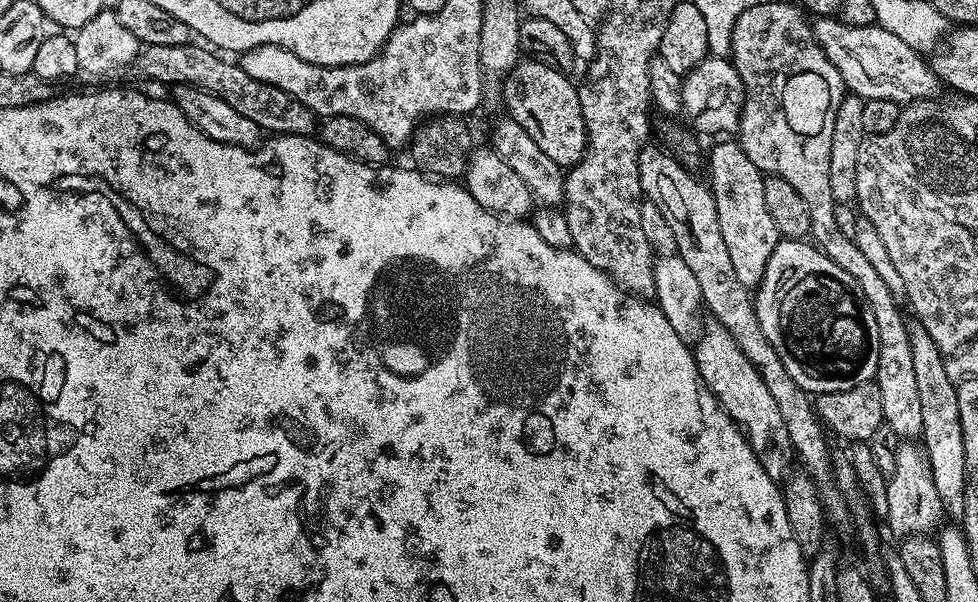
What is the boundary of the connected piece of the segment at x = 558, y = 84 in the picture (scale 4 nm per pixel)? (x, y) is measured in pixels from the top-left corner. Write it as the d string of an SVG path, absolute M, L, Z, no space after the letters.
M521 59L510 75L502 81L504 102L508 106L507 115L542 150L559 168L573 168L588 149L588 135L584 129L582 106L580 105L580 90L575 83L568 81L569 77L559 68L551 68L540 60Z

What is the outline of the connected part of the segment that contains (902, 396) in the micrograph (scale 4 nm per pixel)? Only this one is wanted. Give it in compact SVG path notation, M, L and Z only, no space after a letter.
M762 2L758 6L750 6L750 10L742 10L734 26L730 59L744 87L744 109L740 115L738 142L742 150L746 150L746 158L750 158L750 162L754 162L760 172L785 179L794 186L810 212L810 236L816 247L835 264L842 266L842 270L846 270L846 274L850 274L858 286L862 286L862 294L866 294L866 302L870 302L874 310L874 322L878 325L878 368L874 383L882 394L882 414L887 431L892 434L897 432L900 438L919 437L923 430L922 405L914 379L914 357L910 355L909 321L904 320L903 310L896 305L899 304L897 296L892 293L890 286L886 286L886 282L882 282L874 266L870 266L862 250L858 250L855 240L846 238L841 228L837 227L837 202L830 190L830 144L839 104L846 95L842 74L838 74L834 62L826 58L822 46L818 46L805 9L800 6L795 8L792 4Z

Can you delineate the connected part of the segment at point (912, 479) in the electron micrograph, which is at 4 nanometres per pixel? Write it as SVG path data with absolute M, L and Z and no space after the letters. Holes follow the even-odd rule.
M900 442L895 445L894 474L888 478L886 486L887 519L886 525L896 538L922 536L931 533L941 523L940 516L945 513L934 490L934 478L930 474L930 462L925 453L912 442ZM937 523L937 524L936 524ZM936 524L936 525L935 525Z

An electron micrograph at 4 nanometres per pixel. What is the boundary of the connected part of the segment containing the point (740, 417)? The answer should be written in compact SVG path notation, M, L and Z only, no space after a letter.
M715 322L705 323L704 332L694 345L694 355L704 384L718 398L728 417L740 425L740 431L754 450L758 462L762 462L762 470L766 470L772 480L783 481L793 467L794 453L790 434L786 434L786 422L782 422L782 413L778 411L770 390L766 390L766 382L762 382L762 374L758 374L750 358L742 354L731 334Z

